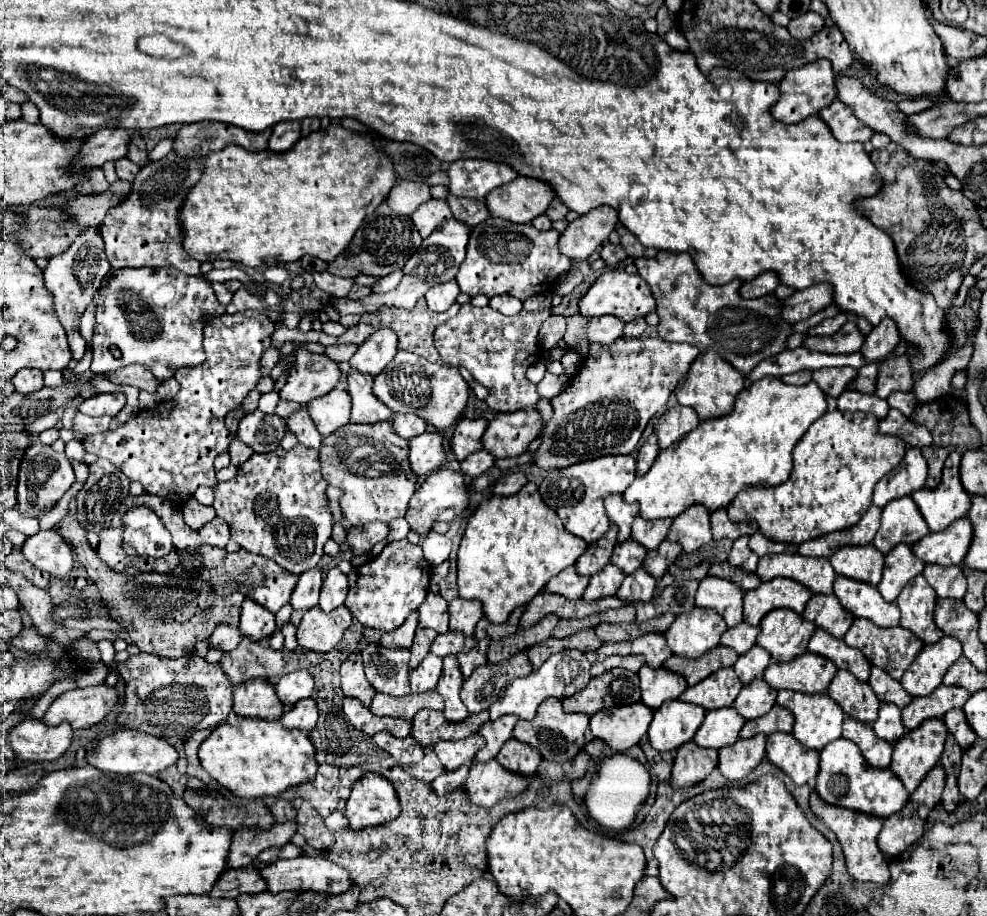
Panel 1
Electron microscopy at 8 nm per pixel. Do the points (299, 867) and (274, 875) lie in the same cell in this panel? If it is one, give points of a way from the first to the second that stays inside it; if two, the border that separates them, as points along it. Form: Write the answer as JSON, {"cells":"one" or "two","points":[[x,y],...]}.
{"cells":"one","points":[[286,866]]}

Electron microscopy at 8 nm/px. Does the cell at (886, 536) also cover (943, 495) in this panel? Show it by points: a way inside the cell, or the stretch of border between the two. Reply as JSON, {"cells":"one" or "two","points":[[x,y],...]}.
{"cells":"two","points":[[911,496],[921,515],[923,515],[923,519],[927,522],[930,532]]}

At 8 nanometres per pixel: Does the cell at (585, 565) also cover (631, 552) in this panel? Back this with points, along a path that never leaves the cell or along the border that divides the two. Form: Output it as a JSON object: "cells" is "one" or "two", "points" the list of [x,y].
{"cells":"two","points":[[610,562],[613,554],[613,549],[616,547],[616,544],[618,543]]}

